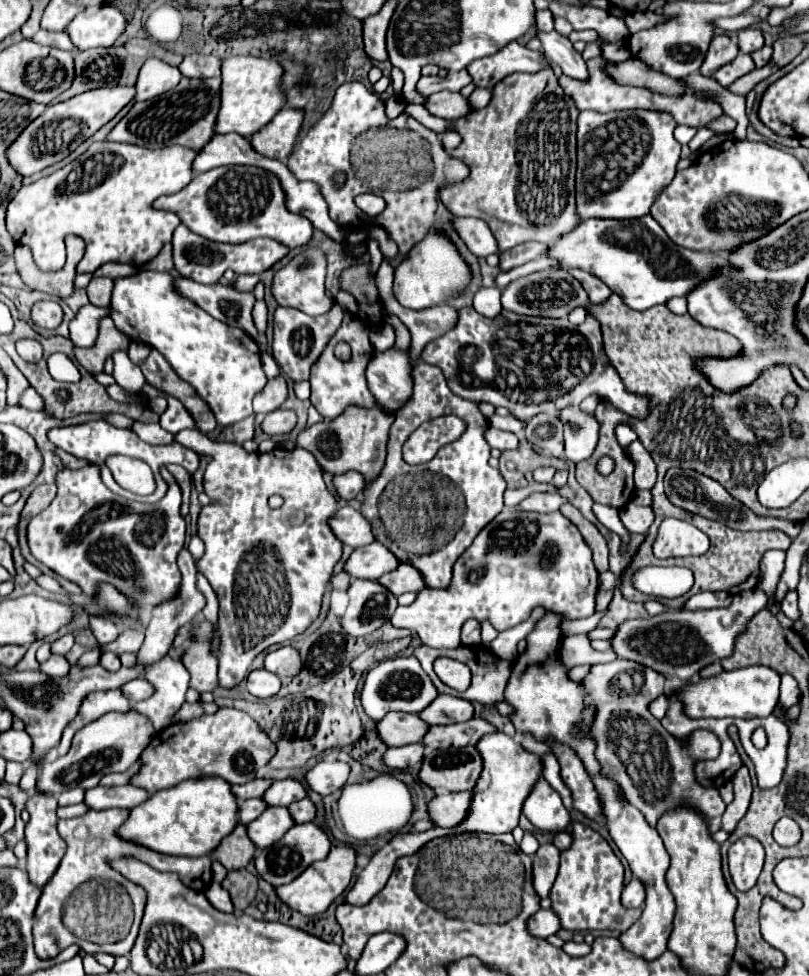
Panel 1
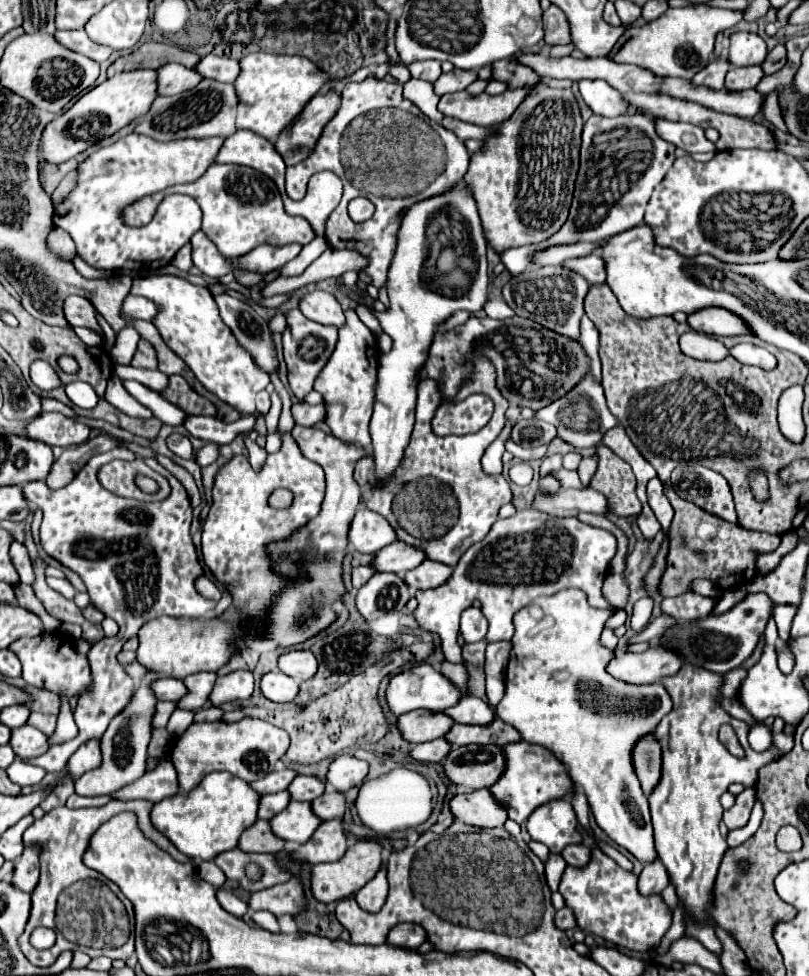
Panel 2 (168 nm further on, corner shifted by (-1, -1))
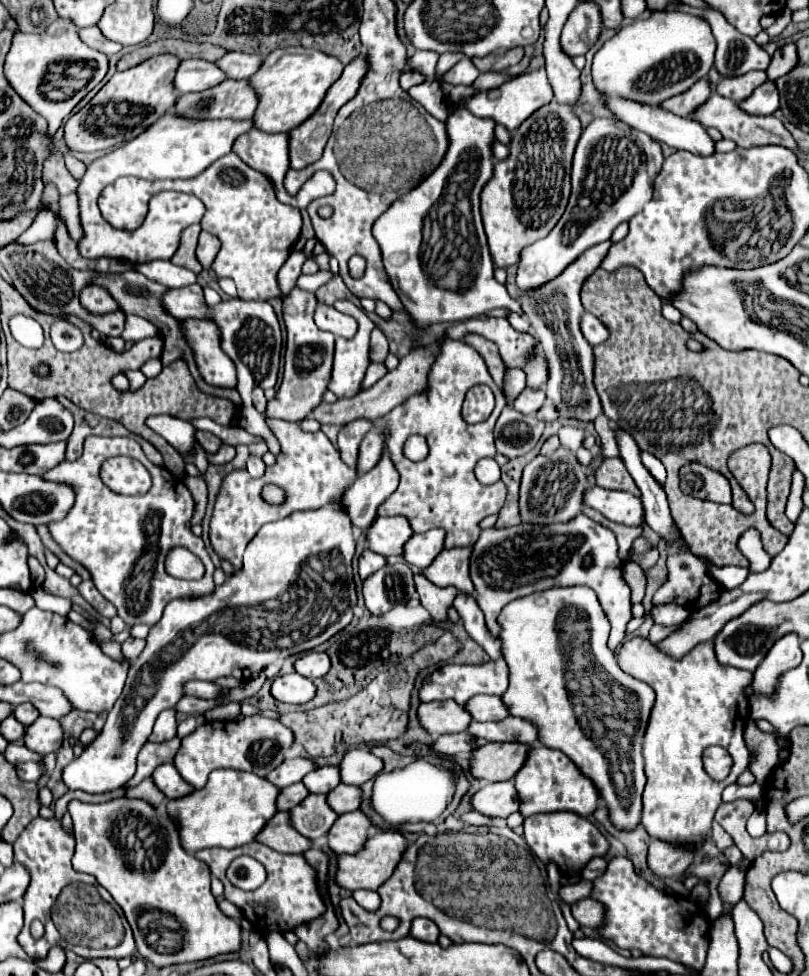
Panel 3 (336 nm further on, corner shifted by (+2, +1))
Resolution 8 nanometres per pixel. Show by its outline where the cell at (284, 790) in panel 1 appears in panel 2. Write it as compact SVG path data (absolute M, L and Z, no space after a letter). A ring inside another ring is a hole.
M299 775L289 785L289 793L295 801L313 801L319 795L323 795L327 789L327 783L315 775Z

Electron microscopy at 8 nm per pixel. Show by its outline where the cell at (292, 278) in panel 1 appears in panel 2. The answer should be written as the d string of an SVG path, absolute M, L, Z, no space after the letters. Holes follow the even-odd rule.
M327 291L307 293L301 299L299 309L311 321L317 321L317 323L323 323L323 325L335 325L335 327L345 325L345 315L343 315L343 309L341 309L339 301Z

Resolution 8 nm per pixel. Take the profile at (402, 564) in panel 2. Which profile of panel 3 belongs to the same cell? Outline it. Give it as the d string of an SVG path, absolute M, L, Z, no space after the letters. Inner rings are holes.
M432 529L422 535L412 535L404 543L402 557L410 565L414 565L418 569L426 569L434 561L434 557L442 551L442 541L444 541L442 529Z

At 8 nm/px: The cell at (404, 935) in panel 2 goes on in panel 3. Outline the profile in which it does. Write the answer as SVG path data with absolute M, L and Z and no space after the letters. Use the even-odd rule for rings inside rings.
M414 919L410 925L410 937L426 941L426 943L436 943L438 941L438 927L430 919Z

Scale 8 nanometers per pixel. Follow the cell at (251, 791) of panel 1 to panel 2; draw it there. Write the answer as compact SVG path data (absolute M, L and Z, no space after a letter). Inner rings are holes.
M283 769L283 771L275 771L275 773L269 773L267 777L259 779L259 781L253 781L251 787L255 791L259 791L261 795L267 795L267 793L277 793L277 791L283 791L289 787L289 781L295 779L299 773L293 771L293 769Z

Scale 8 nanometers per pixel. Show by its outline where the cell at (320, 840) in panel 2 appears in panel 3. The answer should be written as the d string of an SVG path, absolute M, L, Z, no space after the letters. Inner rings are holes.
M362 811L344 813L336 819L332 829L328 831L328 847L336 855L356 853L358 849L362 849L370 827L372 823L368 821L368 817Z

